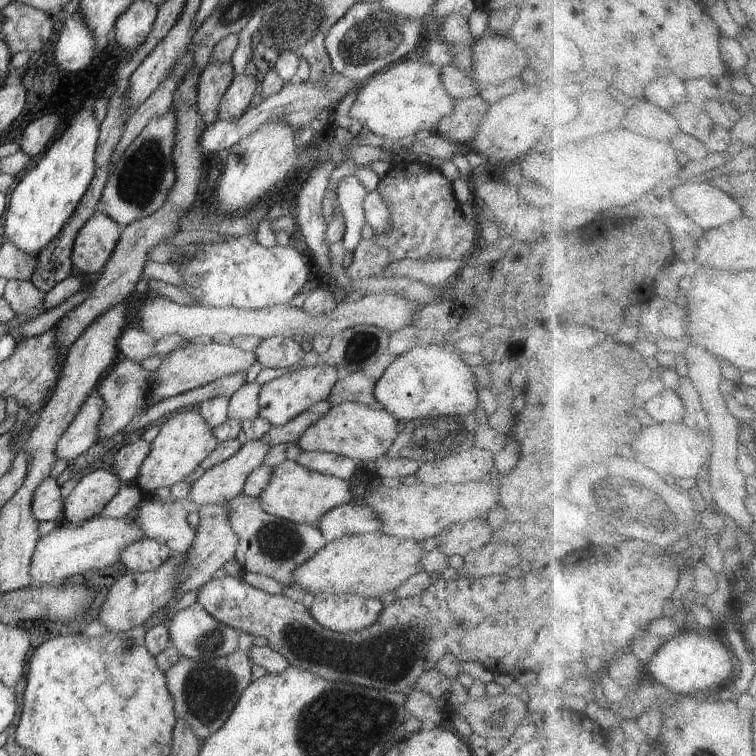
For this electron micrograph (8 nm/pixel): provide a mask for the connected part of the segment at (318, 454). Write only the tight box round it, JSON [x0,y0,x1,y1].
[295,451,357,482]

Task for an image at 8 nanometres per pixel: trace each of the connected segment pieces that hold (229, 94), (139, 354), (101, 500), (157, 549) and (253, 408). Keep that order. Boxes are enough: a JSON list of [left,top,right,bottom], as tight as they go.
[[218,75,256,121],[117,327,157,363],[63,468,122,526],[121,538,174,573],[227,381,259,420]]

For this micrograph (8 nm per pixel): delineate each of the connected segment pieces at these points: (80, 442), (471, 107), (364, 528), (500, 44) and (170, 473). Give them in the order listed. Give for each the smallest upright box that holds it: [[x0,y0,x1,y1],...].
[[54,390,103,460],[434,98,487,144],[314,501,380,543],[473,34,529,86],[136,410,219,496]]

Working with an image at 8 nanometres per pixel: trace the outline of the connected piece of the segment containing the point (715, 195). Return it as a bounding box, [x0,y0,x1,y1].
[674,182,746,228]

